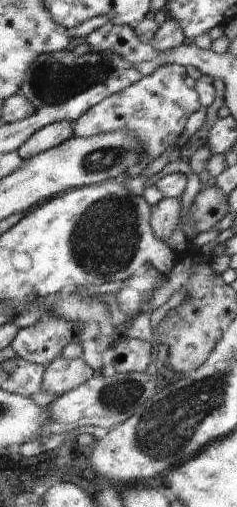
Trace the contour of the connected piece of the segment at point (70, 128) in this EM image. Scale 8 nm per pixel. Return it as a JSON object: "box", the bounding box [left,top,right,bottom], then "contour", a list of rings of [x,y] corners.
{"box":[20,121,74,160],"contour":[[[62,121],[48,125],[46,129],[41,129],[34,137],[27,141],[21,148],[20,153],[25,160],[34,159],[41,153],[46,153],[63,143],[66,143],[74,135],[74,123]]]}

